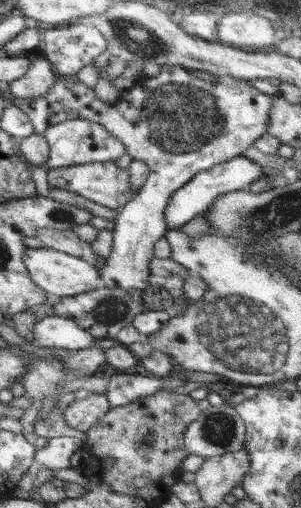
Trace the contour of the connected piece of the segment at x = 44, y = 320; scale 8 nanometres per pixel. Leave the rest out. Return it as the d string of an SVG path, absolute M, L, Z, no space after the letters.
M43 313L36 324L36 342L40 347L64 348L72 351L91 348L96 337L77 321L60 315Z

